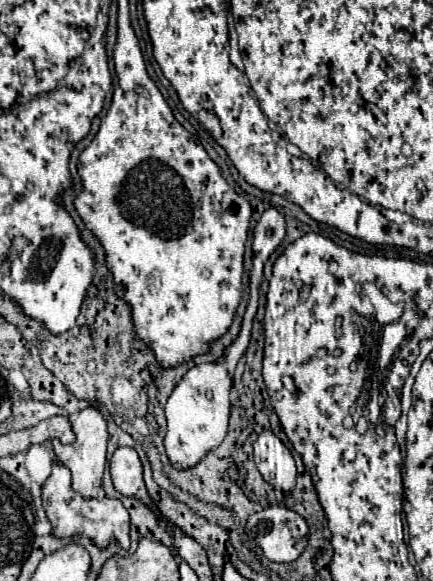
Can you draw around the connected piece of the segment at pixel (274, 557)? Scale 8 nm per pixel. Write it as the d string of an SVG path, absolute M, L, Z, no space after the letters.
M270 506L256 514L252 514L246 520L246 534L256 540L256 544L262 548L264 556L270 562L294 562L306 548L308 542L308 524L302 516L298 516L294 510L282 508L282 506Z

